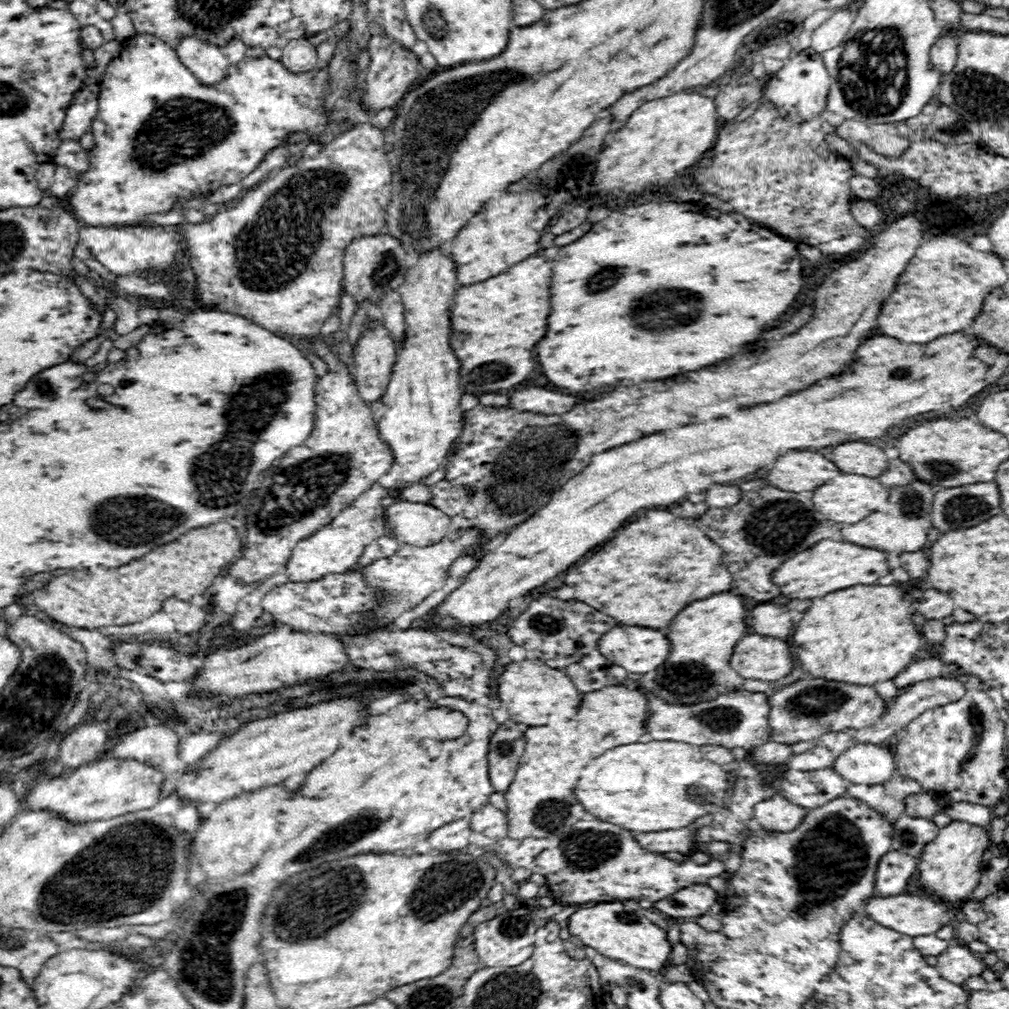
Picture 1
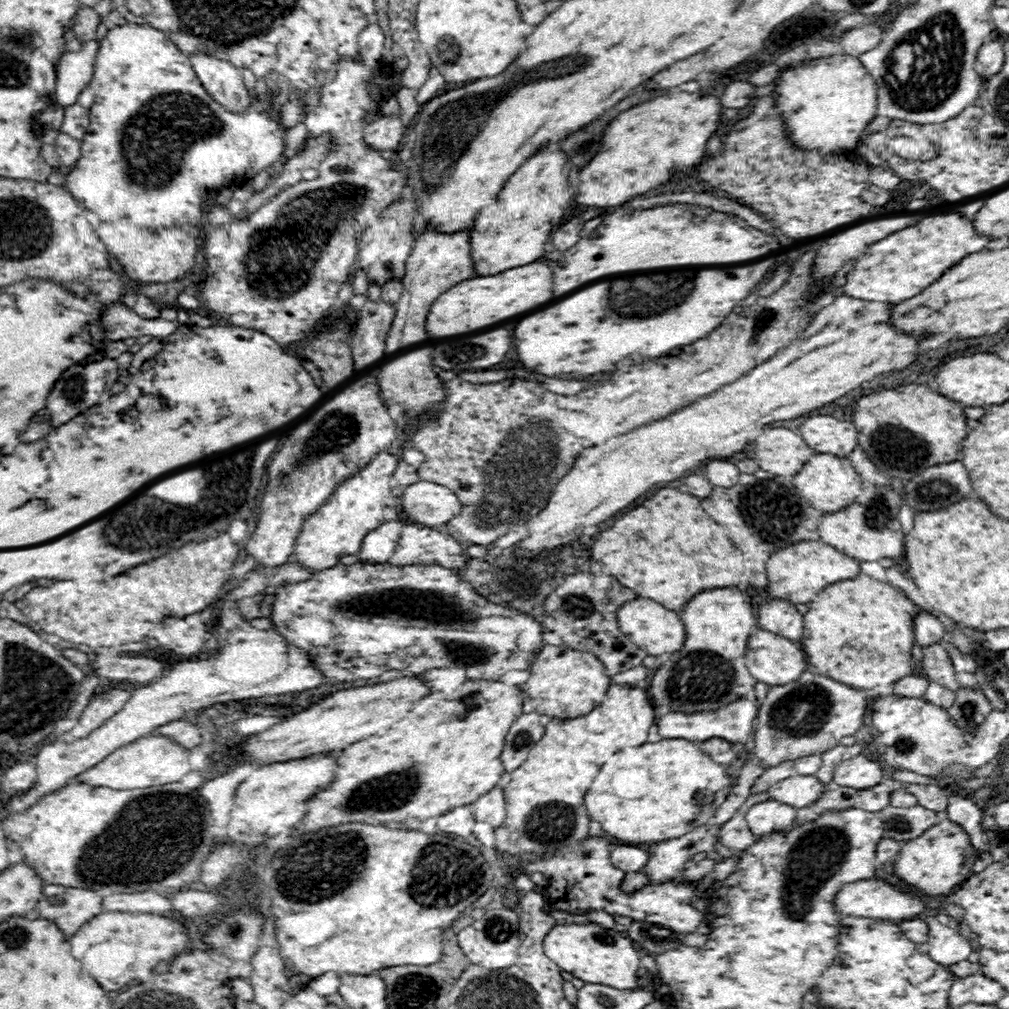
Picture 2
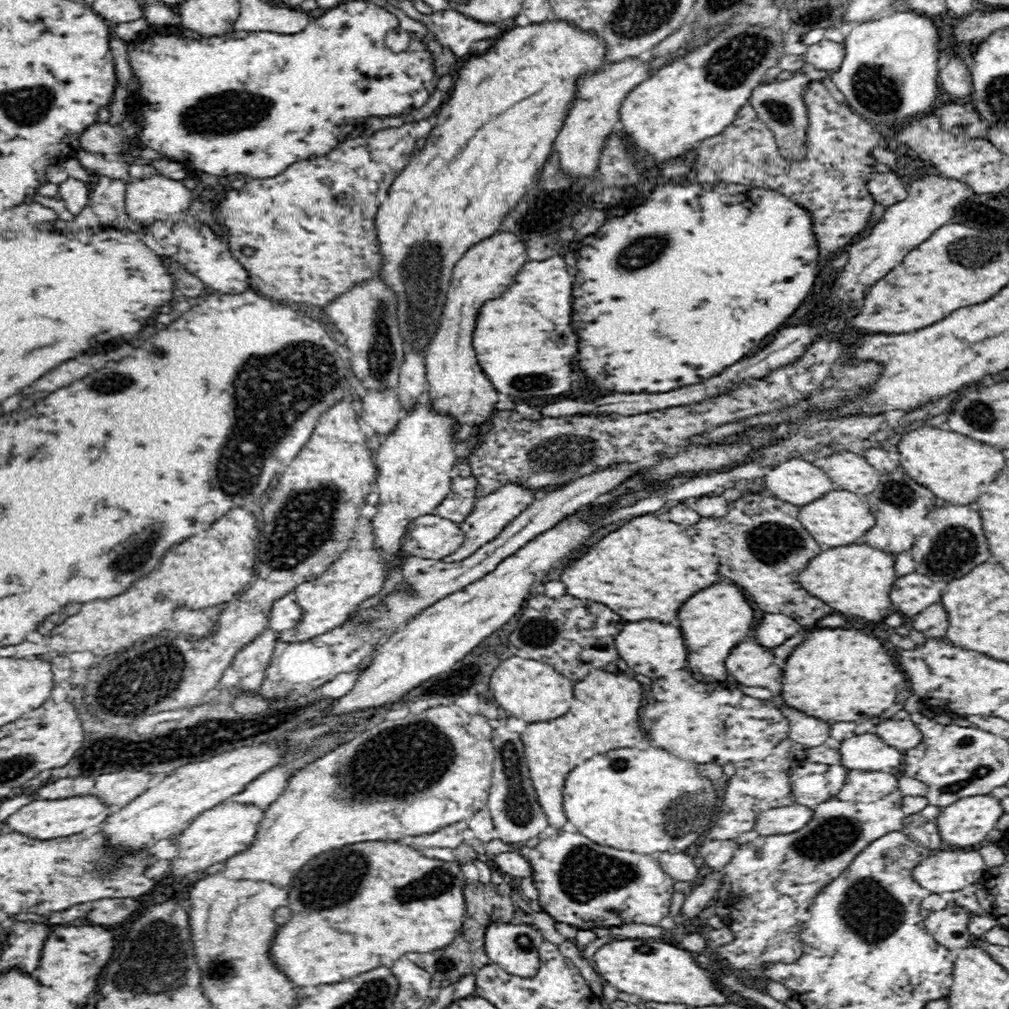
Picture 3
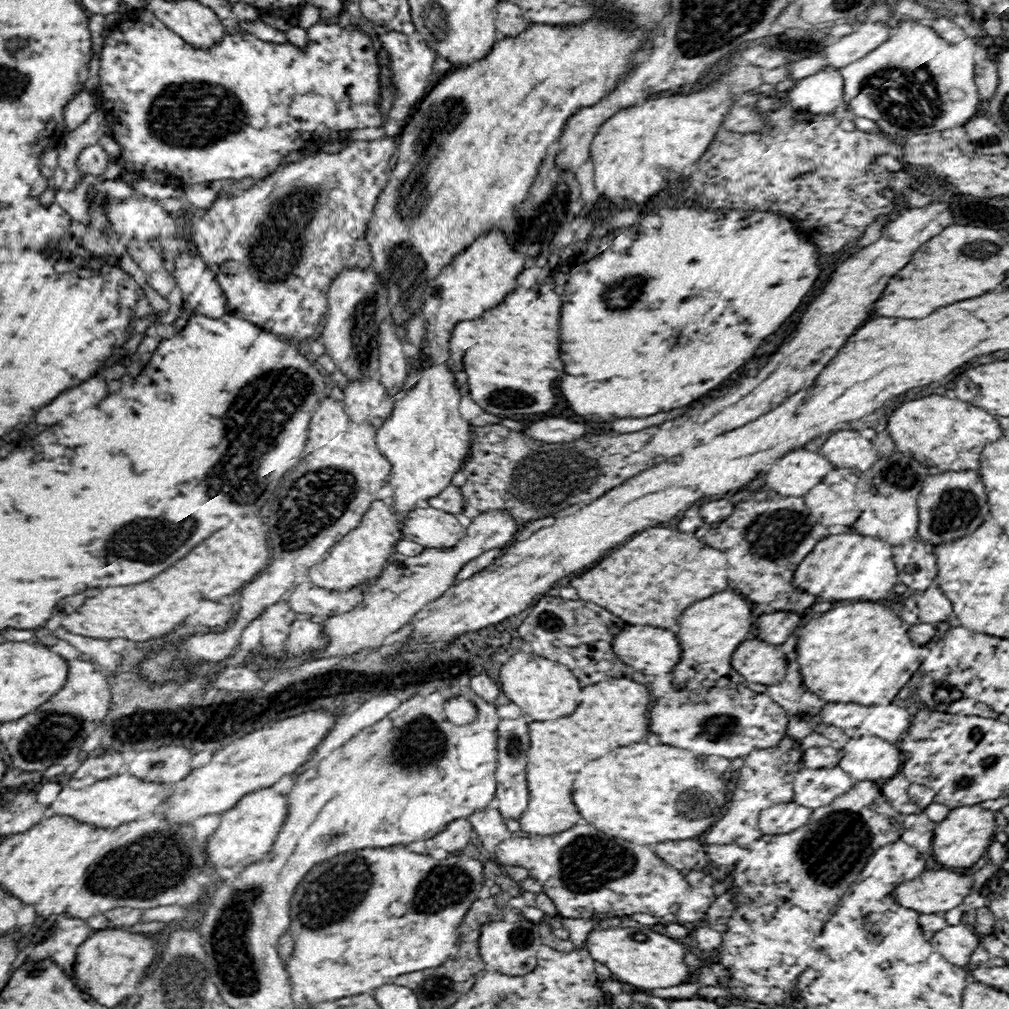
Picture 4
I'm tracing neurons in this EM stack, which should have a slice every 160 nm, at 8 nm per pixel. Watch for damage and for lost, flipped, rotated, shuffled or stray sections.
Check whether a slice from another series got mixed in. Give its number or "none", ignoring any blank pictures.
none

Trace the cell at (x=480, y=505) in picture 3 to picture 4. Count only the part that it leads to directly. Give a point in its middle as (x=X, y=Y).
(x=411, y=581)

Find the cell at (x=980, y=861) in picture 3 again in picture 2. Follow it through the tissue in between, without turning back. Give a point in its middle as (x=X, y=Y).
(x=869, y=899)

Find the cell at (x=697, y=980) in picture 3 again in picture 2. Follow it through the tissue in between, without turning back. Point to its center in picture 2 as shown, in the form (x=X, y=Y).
(x=593, y=954)

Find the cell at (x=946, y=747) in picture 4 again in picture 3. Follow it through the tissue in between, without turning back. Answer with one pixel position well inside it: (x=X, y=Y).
(x=961, y=763)

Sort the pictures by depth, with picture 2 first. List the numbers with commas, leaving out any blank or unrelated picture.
2, 1, 4, 3

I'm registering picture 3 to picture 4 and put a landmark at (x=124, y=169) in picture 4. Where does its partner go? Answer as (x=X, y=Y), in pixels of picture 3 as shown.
(x=136, y=168)

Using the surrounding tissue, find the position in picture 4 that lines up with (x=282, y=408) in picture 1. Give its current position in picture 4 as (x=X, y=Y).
(x=282, y=417)

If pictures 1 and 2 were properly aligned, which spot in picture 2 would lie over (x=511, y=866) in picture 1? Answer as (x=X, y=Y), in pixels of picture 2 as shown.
(x=504, y=871)

